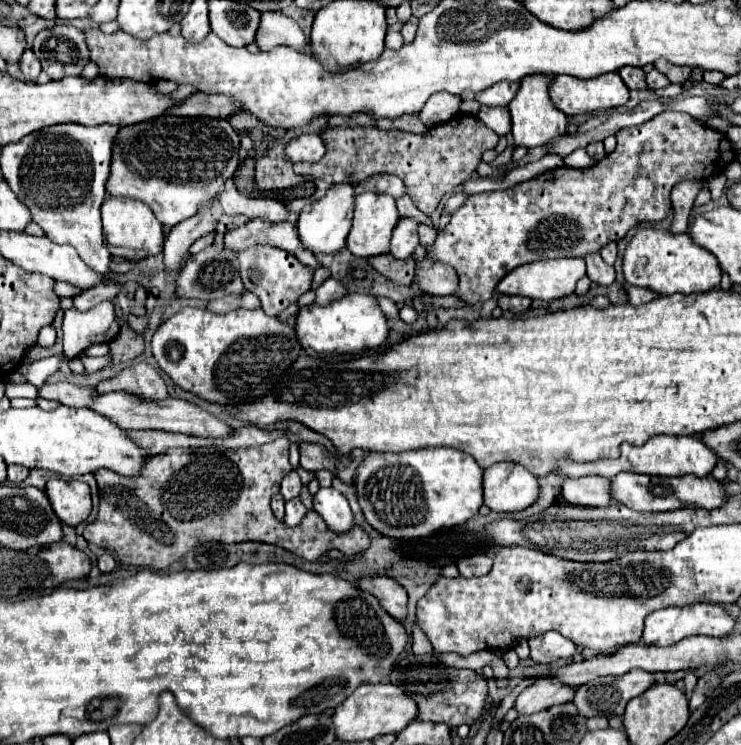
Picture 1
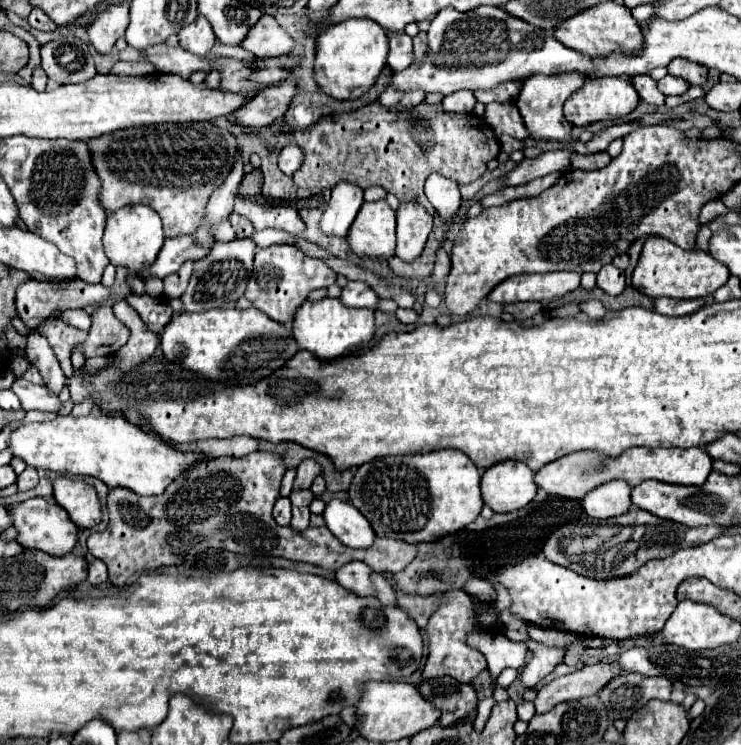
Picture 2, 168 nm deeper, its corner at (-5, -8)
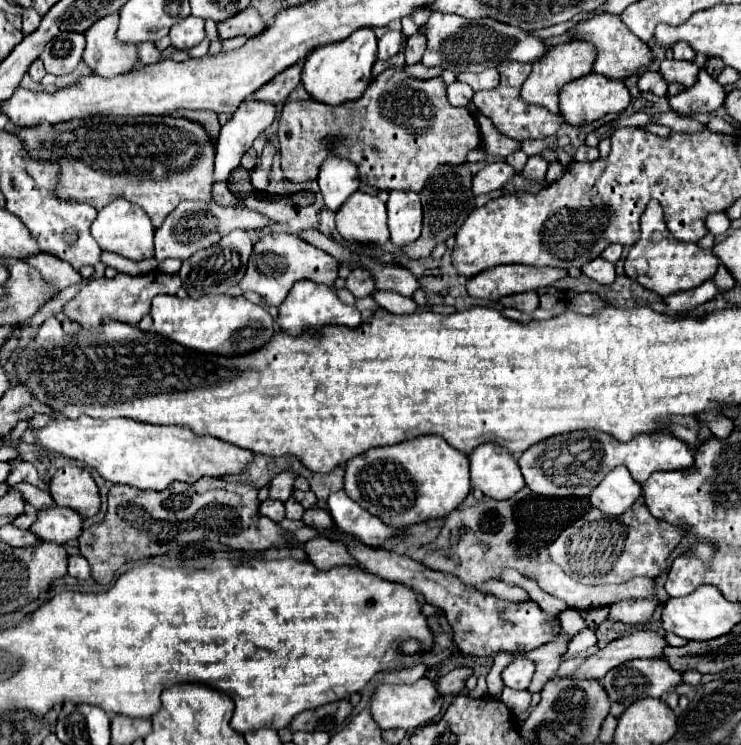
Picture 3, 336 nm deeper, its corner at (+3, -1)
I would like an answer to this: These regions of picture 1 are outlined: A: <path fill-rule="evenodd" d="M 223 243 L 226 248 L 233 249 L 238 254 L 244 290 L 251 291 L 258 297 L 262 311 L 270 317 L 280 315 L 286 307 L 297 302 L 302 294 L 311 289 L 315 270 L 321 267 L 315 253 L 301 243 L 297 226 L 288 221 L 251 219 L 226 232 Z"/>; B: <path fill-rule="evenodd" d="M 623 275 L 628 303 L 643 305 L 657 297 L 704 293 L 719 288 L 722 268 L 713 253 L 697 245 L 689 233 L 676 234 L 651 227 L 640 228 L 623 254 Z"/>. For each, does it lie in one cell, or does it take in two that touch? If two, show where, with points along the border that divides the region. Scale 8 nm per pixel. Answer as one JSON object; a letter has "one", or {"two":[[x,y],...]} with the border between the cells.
{"A":{"two":[[237,252],[253,244],[265,243],[275,245],[287,250],[302,263],[315,269]]},"B":{"two":[[628,286],[635,285],[650,288],[660,296]]}}

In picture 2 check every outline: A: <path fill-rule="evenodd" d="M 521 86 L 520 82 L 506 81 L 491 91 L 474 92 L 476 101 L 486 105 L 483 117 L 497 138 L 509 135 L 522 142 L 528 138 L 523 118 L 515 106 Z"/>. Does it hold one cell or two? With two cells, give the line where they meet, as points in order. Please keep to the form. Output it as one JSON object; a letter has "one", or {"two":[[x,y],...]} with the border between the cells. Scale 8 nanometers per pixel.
{"A":{"two":[[514,102],[494,101],[486,106]]}}

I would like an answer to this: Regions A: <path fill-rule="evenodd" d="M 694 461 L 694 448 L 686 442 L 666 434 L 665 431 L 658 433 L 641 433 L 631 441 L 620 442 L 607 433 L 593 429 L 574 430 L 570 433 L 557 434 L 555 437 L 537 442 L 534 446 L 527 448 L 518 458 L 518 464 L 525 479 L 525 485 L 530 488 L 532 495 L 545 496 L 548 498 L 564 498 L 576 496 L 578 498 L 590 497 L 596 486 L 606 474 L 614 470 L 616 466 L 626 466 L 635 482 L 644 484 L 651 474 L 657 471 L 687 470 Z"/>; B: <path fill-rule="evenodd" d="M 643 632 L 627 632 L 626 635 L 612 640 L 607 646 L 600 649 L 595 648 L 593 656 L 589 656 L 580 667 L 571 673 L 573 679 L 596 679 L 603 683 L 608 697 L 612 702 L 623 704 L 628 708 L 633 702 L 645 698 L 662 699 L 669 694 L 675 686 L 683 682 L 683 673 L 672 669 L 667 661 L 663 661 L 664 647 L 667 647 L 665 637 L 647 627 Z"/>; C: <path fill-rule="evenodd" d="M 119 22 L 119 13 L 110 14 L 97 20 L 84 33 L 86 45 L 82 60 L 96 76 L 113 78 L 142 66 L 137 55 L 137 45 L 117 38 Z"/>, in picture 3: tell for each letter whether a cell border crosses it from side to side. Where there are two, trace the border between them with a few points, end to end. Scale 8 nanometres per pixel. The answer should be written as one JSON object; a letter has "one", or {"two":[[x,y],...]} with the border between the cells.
{"A":"one","B":{"two":[[660,658],[630,659],[613,667],[601,680]]},"C":"one"}

